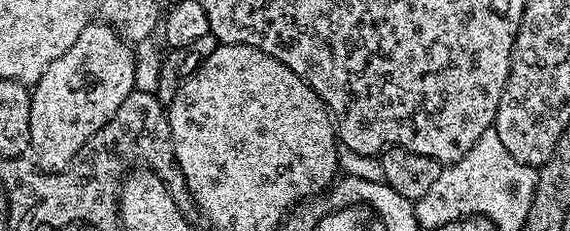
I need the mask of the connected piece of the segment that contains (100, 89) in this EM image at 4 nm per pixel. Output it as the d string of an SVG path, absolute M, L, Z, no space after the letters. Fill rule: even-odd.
M93 20L77 36L73 48L65 52L65 56L57 56L49 68L45 68L45 76L37 80L31 90L31 111L29 112L29 136L31 137L30 153L33 161L41 170L54 172L64 170L81 152L86 142L98 132L125 104L125 96L129 96L134 86L134 49L120 38L112 26L102 20Z

